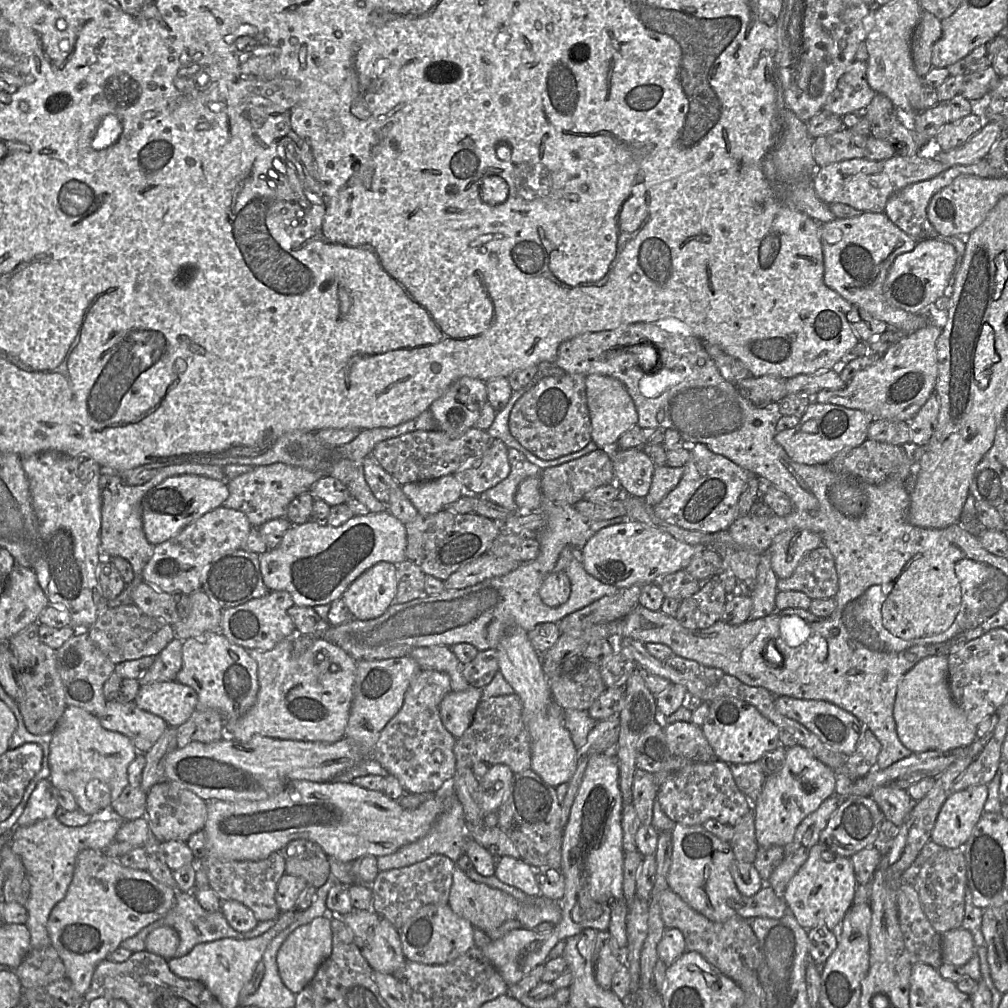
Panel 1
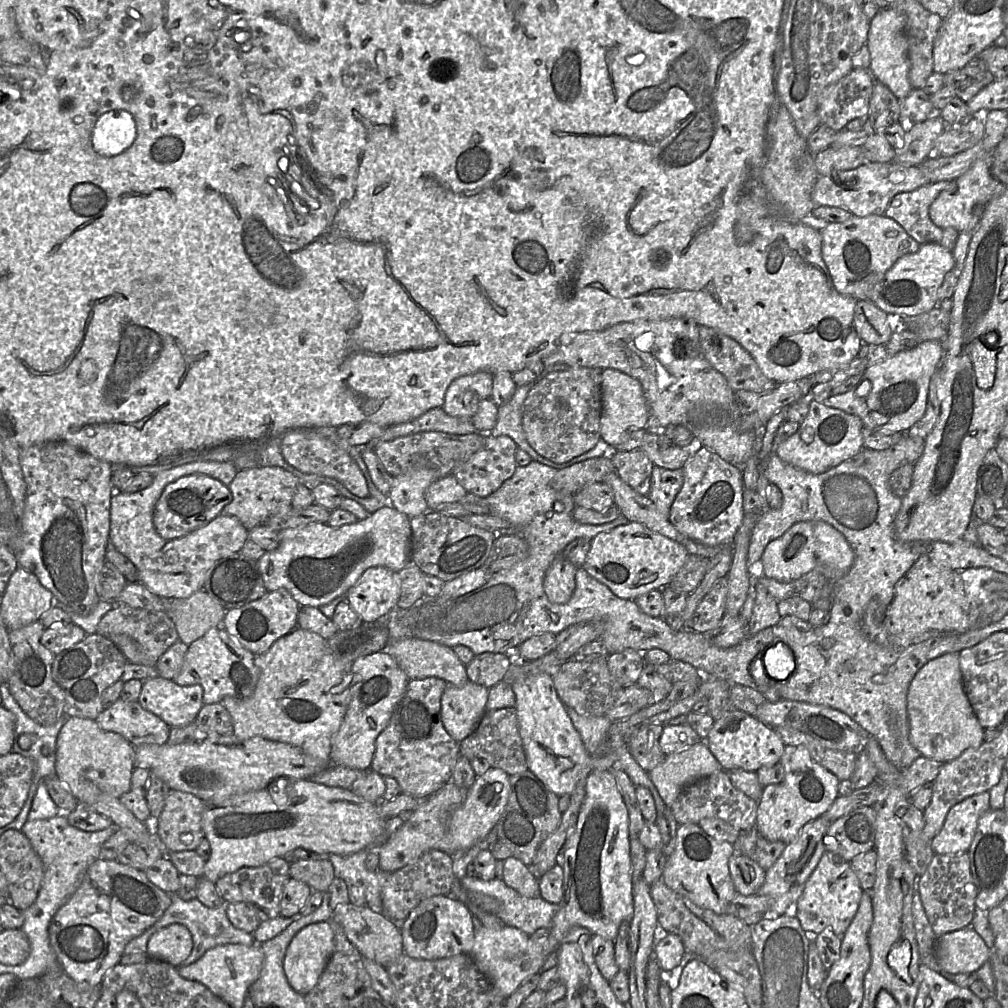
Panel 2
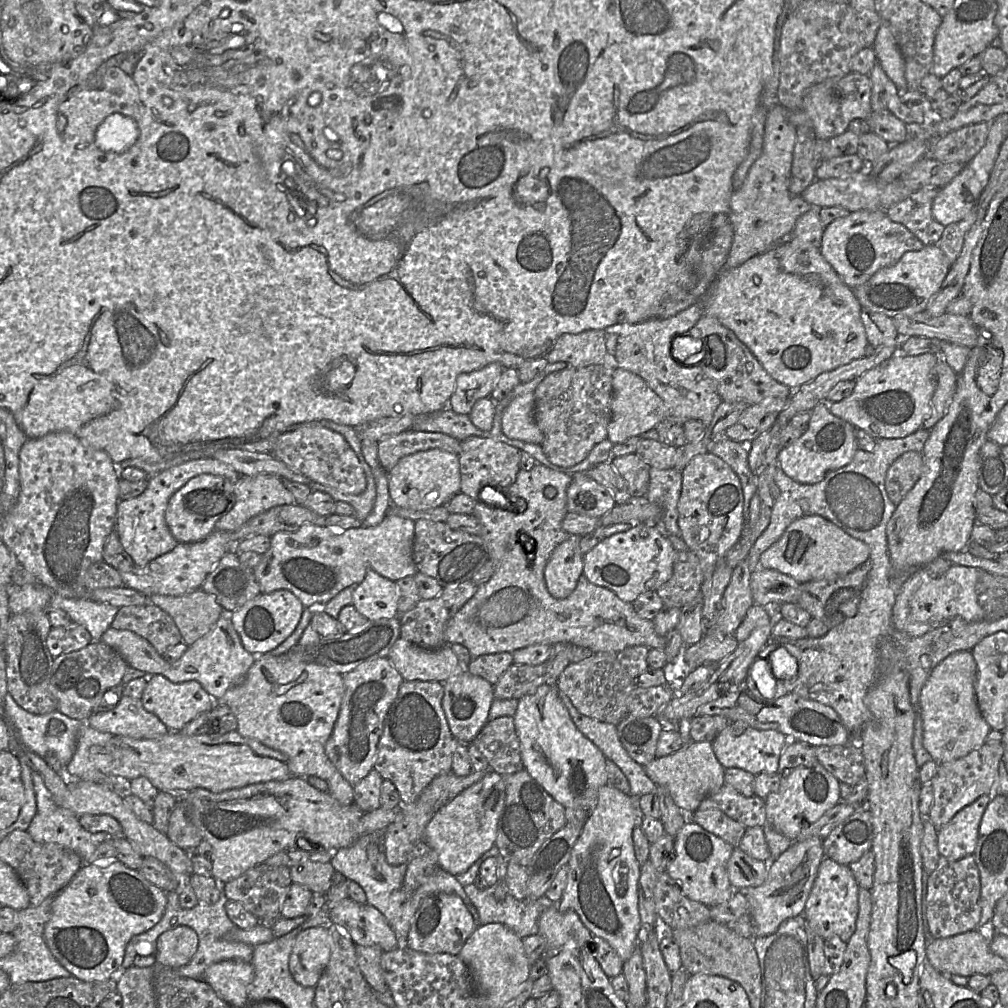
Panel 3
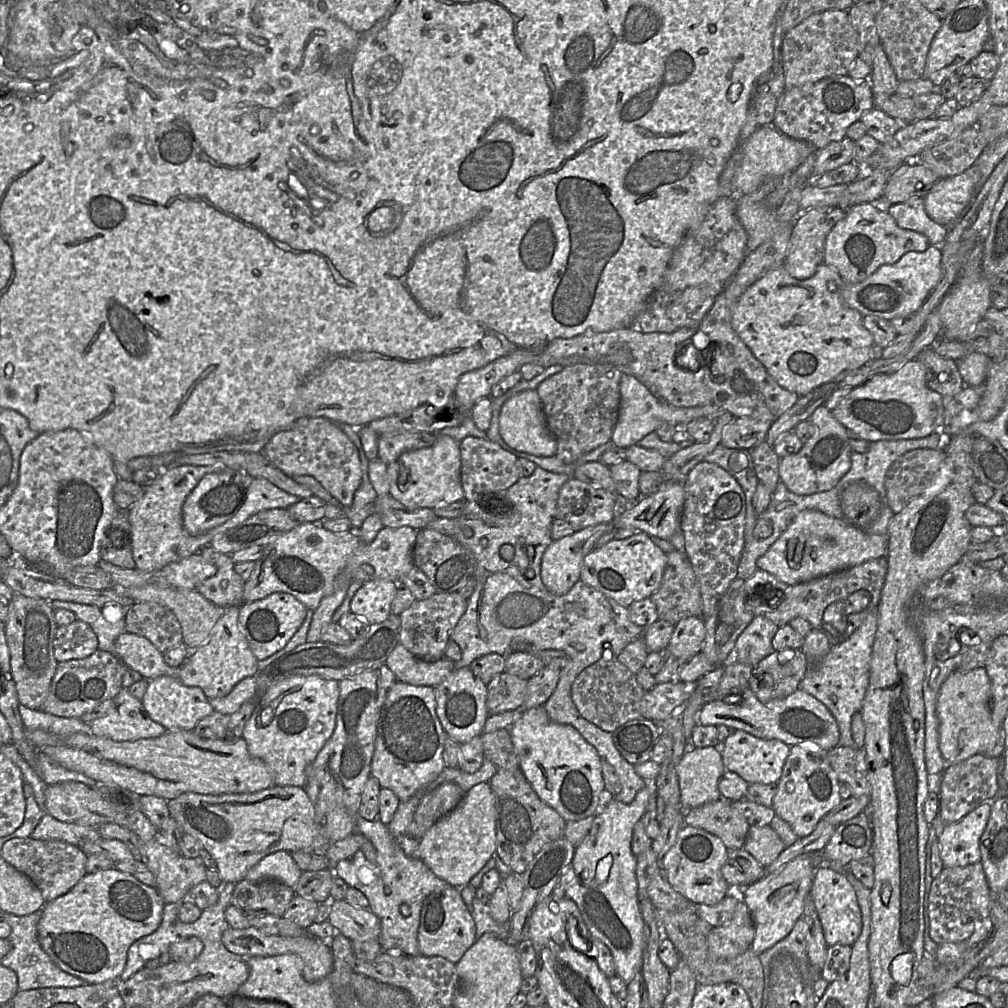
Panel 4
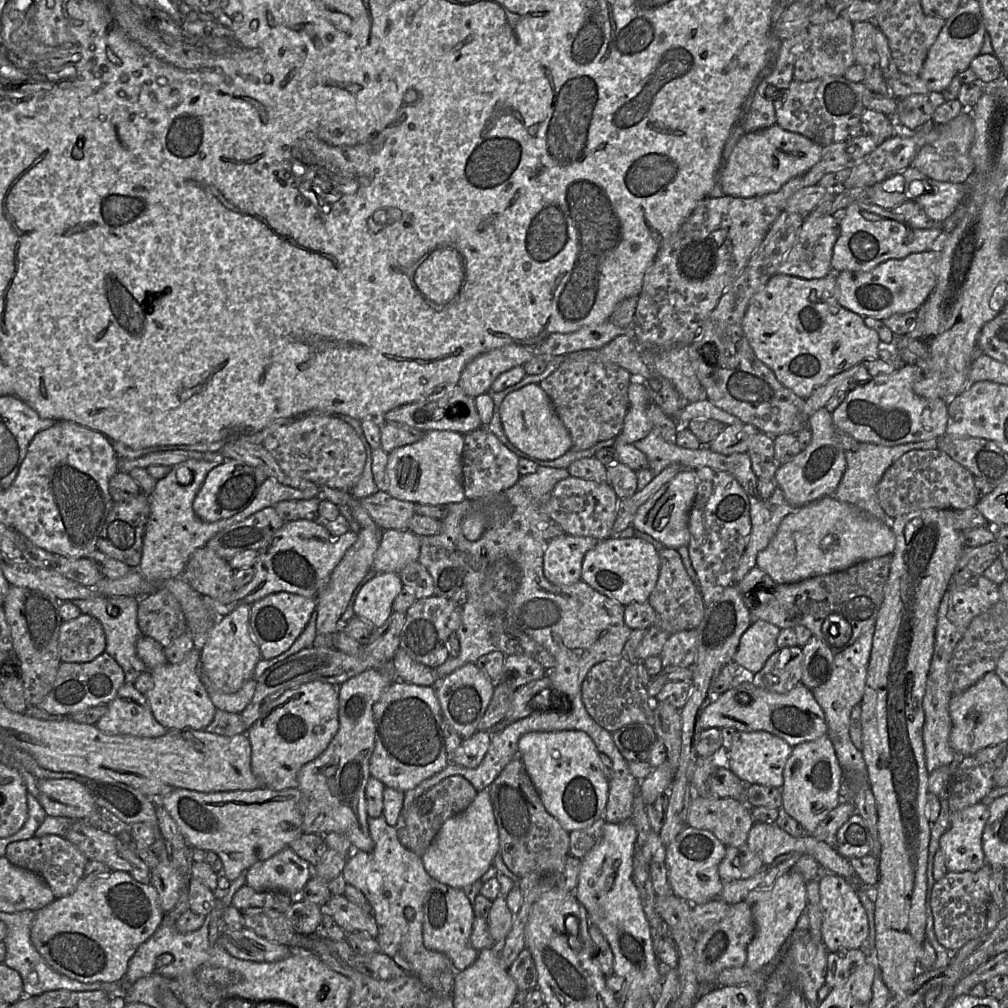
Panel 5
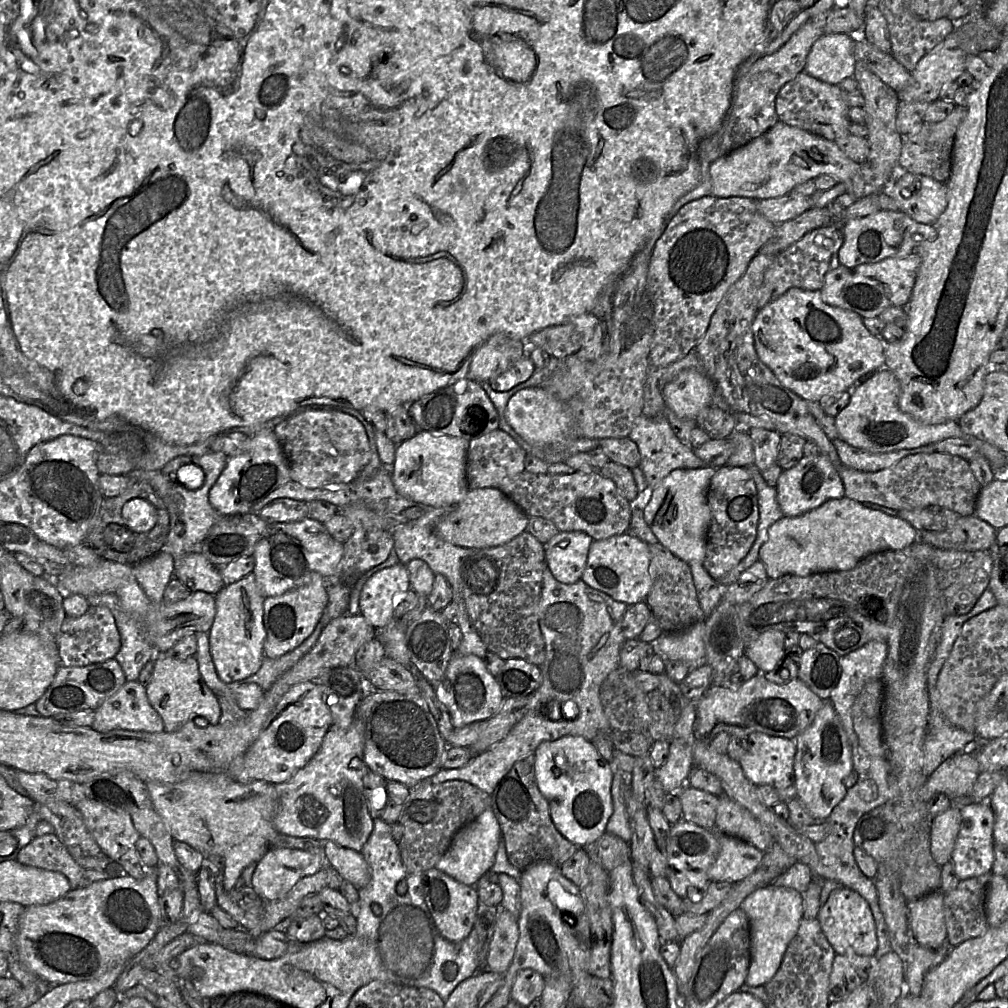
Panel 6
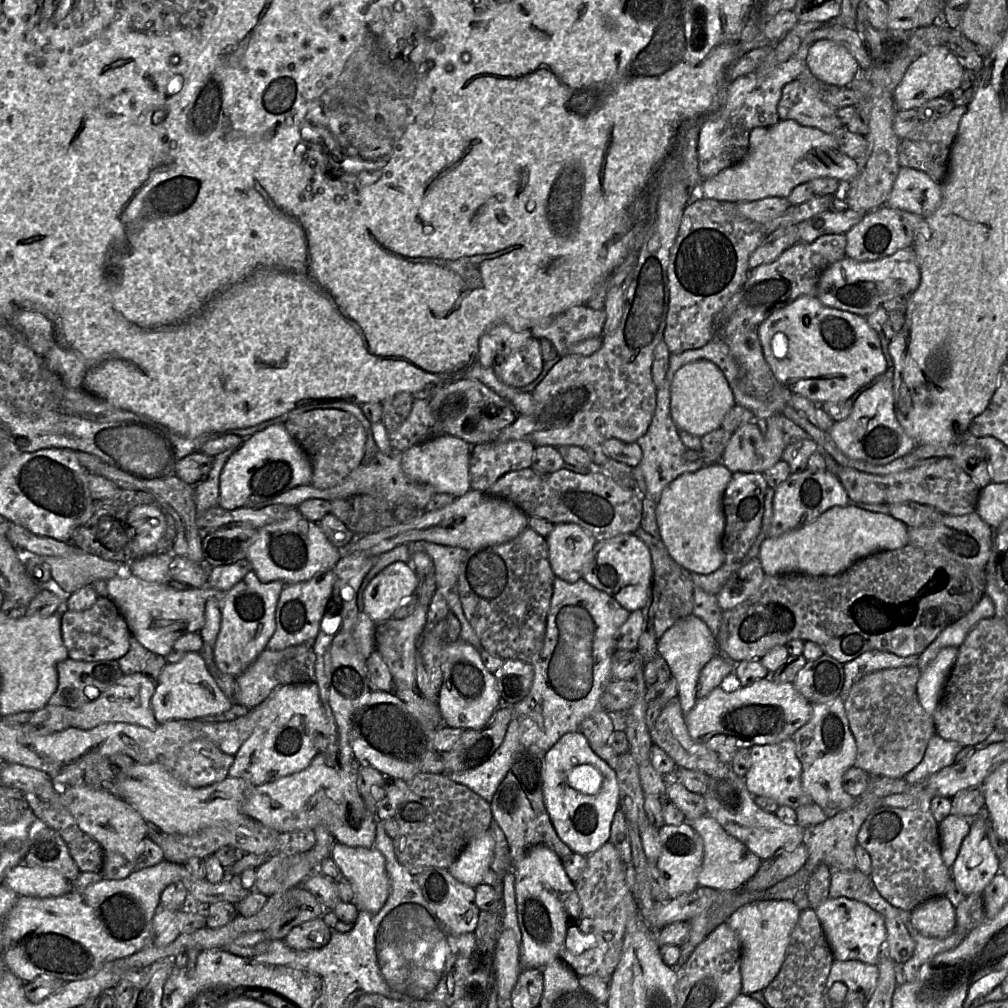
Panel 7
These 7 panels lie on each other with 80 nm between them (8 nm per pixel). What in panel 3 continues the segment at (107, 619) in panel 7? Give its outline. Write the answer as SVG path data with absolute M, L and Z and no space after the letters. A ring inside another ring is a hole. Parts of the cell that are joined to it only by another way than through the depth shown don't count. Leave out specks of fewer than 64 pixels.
M72 621L65 626L52 627L46 639L49 652L54 658L80 650L91 642L92 637L89 631Z

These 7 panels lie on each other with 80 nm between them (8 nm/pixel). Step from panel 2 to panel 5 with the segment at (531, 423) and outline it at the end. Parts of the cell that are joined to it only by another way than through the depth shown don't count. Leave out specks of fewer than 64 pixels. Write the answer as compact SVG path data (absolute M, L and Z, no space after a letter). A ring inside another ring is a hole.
M565 360L539 384L571 436L570 450L586 450L618 436L629 407L628 389L633 379L627 370L613 363Z

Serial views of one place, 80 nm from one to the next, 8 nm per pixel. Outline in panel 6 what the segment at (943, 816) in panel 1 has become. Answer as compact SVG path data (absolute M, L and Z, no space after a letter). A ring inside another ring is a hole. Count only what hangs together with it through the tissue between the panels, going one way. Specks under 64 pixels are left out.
M971 801L961 804L959 811L961 814L961 826L951 854L954 872L959 881L988 876L991 874L994 861L994 841L992 836L994 825L993 811L987 804Z

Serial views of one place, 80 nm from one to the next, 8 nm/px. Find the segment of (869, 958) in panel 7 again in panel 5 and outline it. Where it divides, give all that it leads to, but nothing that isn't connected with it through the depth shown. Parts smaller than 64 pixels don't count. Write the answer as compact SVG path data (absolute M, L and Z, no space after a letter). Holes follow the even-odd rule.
M823 872L818 881L823 915L822 942L825 947L829 952L861 949L869 935L869 924L855 889L845 878L830 872Z

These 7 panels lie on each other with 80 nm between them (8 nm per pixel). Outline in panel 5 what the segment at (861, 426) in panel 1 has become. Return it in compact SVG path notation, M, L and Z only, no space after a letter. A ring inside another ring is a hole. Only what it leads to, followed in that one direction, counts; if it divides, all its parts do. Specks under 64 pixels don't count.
M825 407L818 409L809 418L809 430L811 431L810 444L791 461L781 464L775 474L785 499L790 504L800 507L832 495L846 469L845 450L835 438L832 415Z

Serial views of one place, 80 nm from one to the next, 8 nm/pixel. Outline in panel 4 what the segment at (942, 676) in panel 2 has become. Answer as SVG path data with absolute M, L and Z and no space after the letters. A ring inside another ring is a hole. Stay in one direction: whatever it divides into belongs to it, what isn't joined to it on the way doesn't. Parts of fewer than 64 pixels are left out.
M984 668L954 671L942 684L936 712L939 720L939 748L947 764L983 754L1002 737L1002 727L996 726L992 720L990 690L991 683Z

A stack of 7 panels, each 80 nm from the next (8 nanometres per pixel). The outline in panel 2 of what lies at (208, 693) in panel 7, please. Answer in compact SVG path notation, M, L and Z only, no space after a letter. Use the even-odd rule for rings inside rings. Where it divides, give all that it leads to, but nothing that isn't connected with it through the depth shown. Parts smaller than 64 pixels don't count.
M152 676L143 681L137 701L170 728L184 727L194 722L204 706L200 685L180 686L160 676Z

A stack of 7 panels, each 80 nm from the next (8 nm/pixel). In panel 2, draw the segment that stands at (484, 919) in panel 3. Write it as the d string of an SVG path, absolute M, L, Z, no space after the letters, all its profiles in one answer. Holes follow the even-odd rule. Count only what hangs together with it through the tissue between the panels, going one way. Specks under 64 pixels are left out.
M466 875L461 885L468 893L492 896L500 903L497 917L505 925L518 928L531 935L540 928L551 928L554 916L559 910L557 904L541 896L527 898L508 887L501 879L483 880L478 876Z

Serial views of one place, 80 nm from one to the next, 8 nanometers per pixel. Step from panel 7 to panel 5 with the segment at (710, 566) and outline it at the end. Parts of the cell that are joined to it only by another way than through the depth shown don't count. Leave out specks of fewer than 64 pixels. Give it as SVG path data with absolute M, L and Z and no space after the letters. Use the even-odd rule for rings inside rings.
M695 469L681 471L639 507L631 526L652 536L665 547L677 549L681 546L687 546L690 539L688 518L696 491L697 477Z

